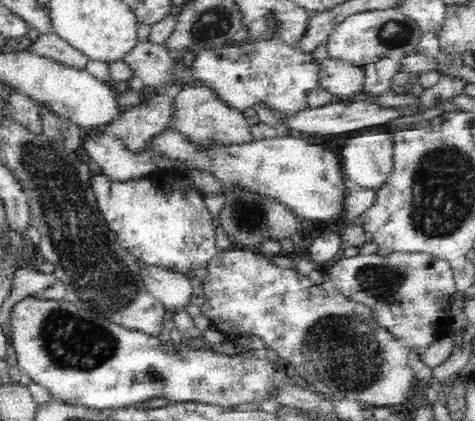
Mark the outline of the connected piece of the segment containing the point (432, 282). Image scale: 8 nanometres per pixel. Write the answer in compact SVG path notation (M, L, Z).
M351 251L349 255L334 263L328 272L331 281L346 299L362 304L371 311L375 326L390 332L403 347L415 350L418 355L440 336L447 336L451 332L449 323L453 295L456 294L456 279L451 266L445 260L432 258L426 253L402 252L391 254L388 258L380 258L375 254L360 256Z

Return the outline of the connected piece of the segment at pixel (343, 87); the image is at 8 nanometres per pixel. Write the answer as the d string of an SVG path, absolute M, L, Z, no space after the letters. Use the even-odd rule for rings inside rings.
M323 59L320 64L319 86L340 100L354 99L363 89L366 69L362 66L350 66L344 60Z

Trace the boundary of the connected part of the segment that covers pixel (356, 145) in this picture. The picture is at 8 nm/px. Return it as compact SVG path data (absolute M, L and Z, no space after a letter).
M384 127L357 131L340 150L345 176L360 188L379 190L389 181L393 172L393 134Z

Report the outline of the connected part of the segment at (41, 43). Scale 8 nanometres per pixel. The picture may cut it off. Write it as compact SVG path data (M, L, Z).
M54 33L40 35L28 46L28 50L66 63L76 70L86 70L86 64L89 60L84 53Z

